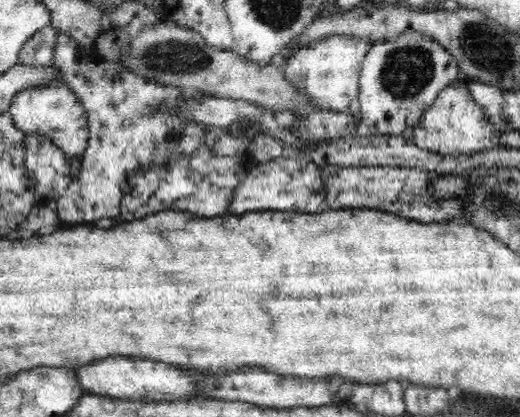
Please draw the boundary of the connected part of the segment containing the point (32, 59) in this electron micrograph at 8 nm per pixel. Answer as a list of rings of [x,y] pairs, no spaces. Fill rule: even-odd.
[[[50,24],[24,43],[18,56],[18,64],[23,66],[49,66],[55,54],[58,30]]]

